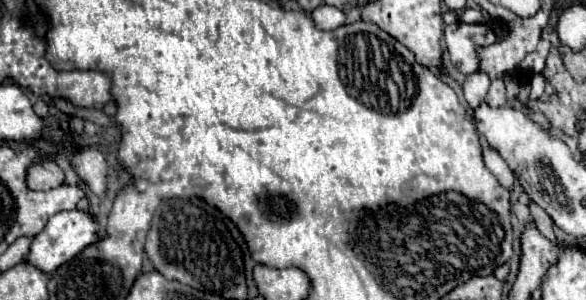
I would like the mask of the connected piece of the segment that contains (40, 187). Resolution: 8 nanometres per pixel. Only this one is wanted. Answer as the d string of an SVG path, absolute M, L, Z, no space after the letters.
M41 159L39 163L33 163L27 169L27 187L35 189L35 191L49 191L53 187L63 185L63 181L65 181L63 171L53 161Z

